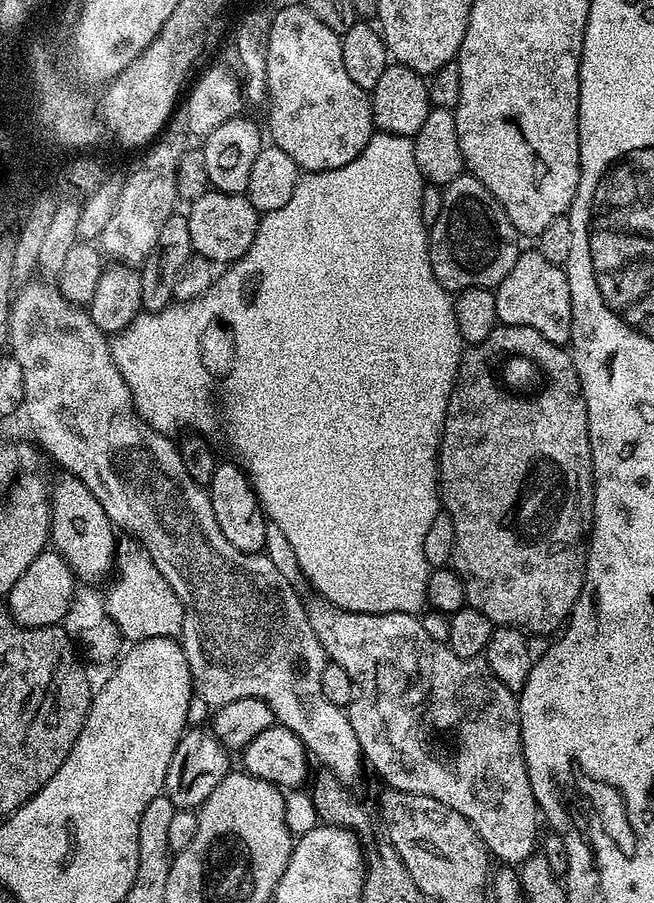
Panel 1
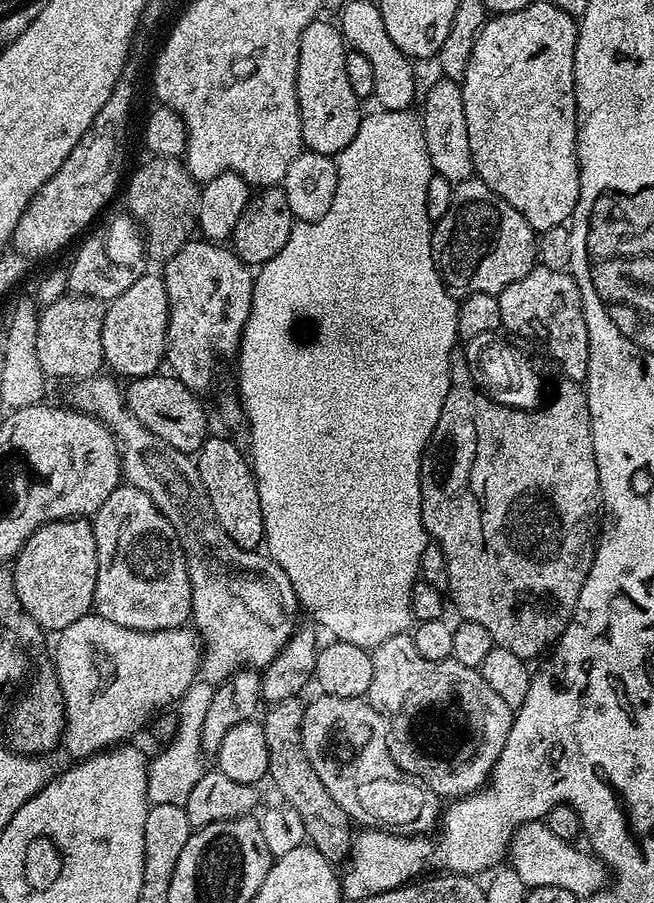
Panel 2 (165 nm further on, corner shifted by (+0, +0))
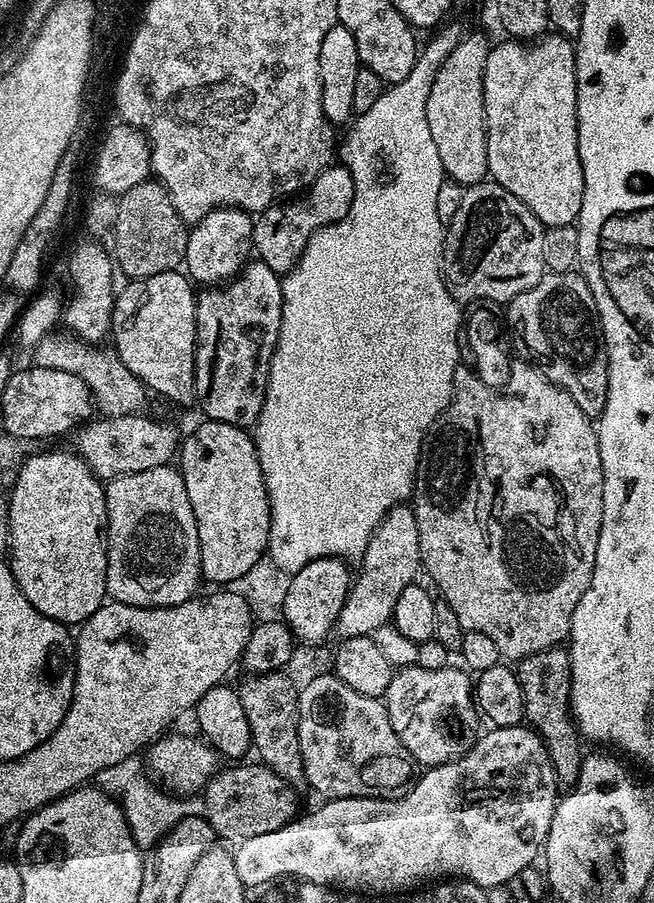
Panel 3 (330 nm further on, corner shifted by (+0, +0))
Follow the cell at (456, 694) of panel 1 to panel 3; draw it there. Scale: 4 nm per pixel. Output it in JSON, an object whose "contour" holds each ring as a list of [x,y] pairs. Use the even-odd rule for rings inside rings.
{"contour":[[[463,667],[395,669],[382,699],[394,734],[398,734],[402,746],[417,765],[448,764],[465,756],[478,739],[474,684]]]}

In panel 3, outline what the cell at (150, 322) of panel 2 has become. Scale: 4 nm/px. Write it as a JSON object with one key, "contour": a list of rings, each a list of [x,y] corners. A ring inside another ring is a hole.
{"contour":[[[183,271],[153,274],[141,280],[129,279],[124,289],[119,289],[112,306],[110,344],[122,358],[122,366],[143,382],[145,389],[165,396],[172,404],[192,404],[196,399],[196,297],[194,284]]]}

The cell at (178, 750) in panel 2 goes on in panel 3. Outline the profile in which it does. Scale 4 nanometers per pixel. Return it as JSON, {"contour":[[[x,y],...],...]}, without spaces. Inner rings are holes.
{"contour":[[[136,758],[123,760],[102,770],[98,777],[98,787],[100,791],[107,792],[109,796],[118,801],[136,845],[141,850],[151,850],[159,844],[163,836],[168,835],[169,830],[179,820],[187,816],[201,815],[202,808],[195,799],[177,798],[175,795],[161,790],[146,775],[145,765],[141,761],[139,764],[138,761],[139,759]]]}

